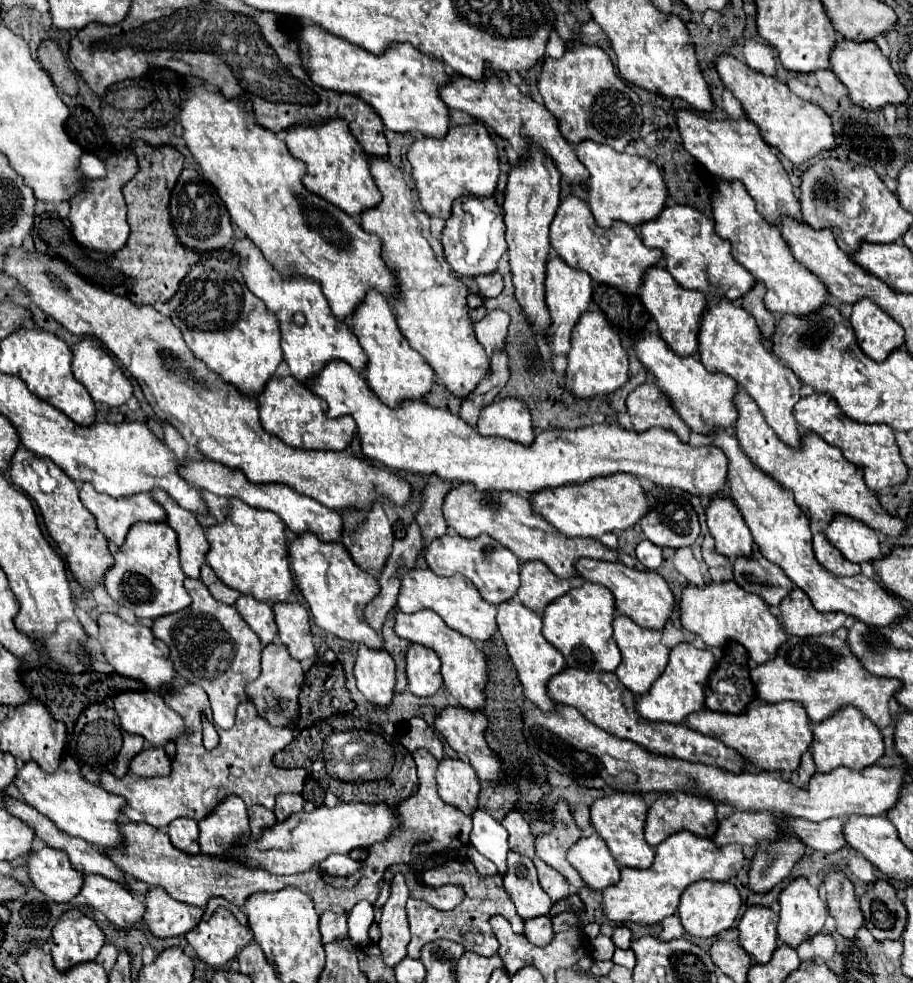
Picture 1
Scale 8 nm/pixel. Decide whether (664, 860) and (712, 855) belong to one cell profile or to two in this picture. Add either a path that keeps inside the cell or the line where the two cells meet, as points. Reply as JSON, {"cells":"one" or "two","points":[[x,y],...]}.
{"cells":"one","points":[[695,864]]}

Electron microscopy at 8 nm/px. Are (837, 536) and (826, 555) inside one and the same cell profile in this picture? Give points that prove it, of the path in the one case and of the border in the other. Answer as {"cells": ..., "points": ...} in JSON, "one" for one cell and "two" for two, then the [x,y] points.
{"cells":"two","points":[[823,533],[824,536],[828,539],[828,542],[834,548],[840,550],[840,552],[844,554],[844,556],[848,558],[850,562],[861,564]]}

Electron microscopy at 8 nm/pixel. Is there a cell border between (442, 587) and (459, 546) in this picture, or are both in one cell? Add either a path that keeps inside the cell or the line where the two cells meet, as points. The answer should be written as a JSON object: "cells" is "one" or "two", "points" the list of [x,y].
{"cells":"two","points":[[424,565],[430,568],[432,572],[438,574],[438,576],[446,577],[453,576],[454,574],[465,576],[478,589],[481,597]]}

